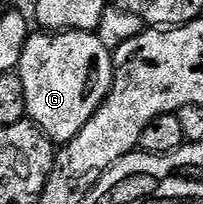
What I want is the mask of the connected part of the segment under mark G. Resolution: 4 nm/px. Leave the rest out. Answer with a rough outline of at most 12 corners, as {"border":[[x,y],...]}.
{"border":[[41,30],[19,65],[26,117],[64,146],[113,85],[92,32]]}

